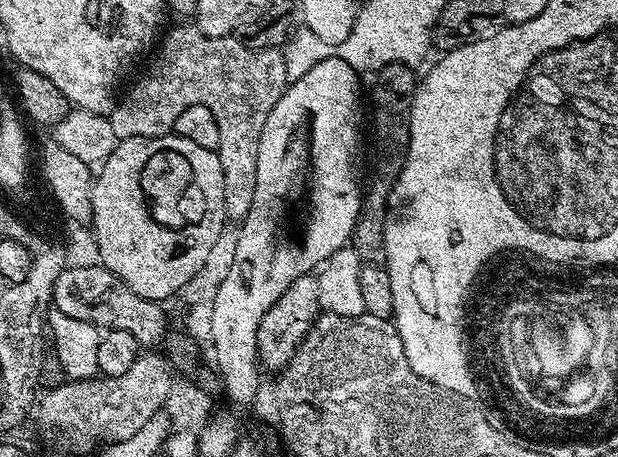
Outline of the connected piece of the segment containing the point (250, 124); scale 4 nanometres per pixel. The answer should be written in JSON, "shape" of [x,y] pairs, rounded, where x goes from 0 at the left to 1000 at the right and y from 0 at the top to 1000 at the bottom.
{"shape":[[[316,50],[285,55],[264,74],[252,127],[233,171],[188,223],[175,256],[189,304],[248,298],[246,274],[275,278],[301,234],[340,234],[340,252],[353,269],[356,354],[362,376],[362,464],[371,477],[392,479],[405,462],[411,435],[411,400],[417,392],[417,317],[424,278],[443,225],[466,197],[458,114],[445,107],[406,107],[387,79],[341,81]]]}

